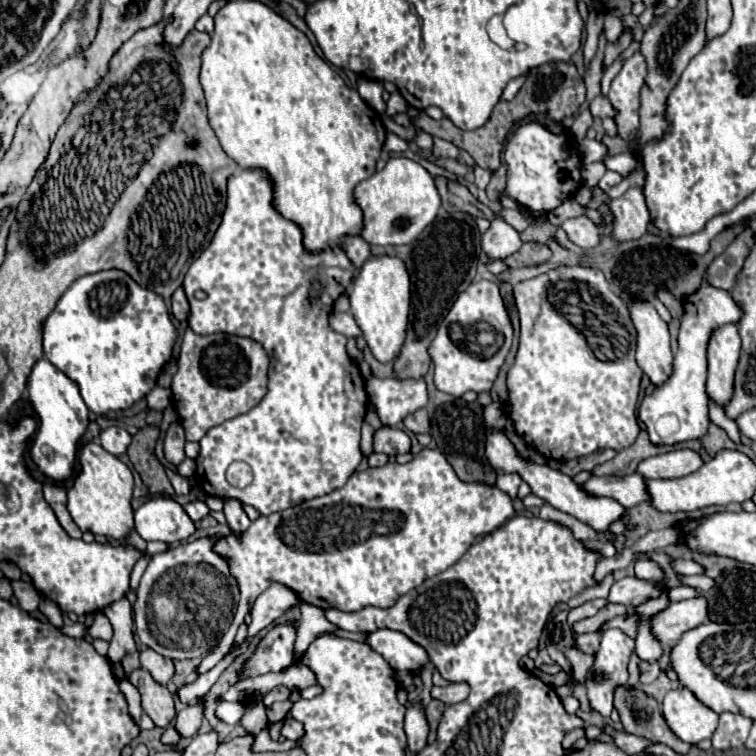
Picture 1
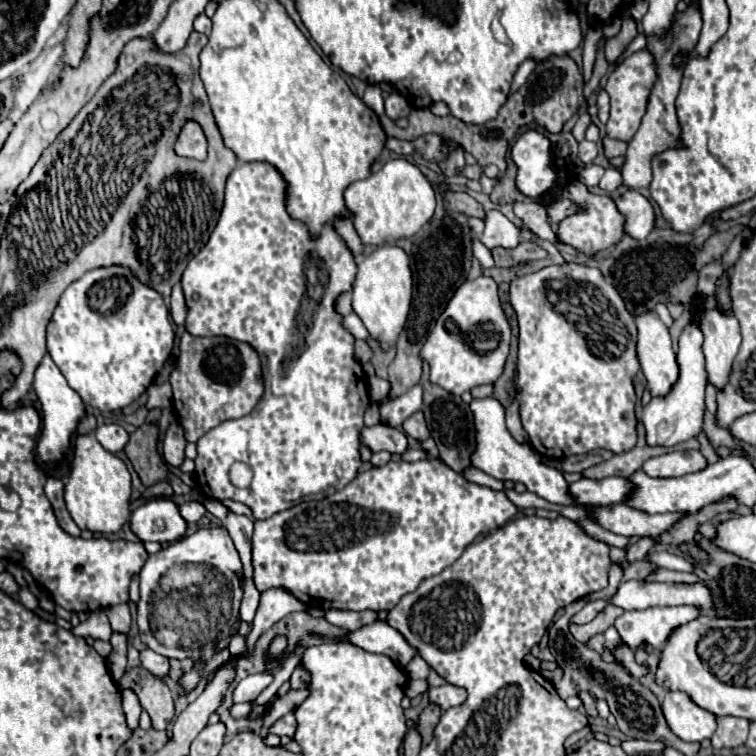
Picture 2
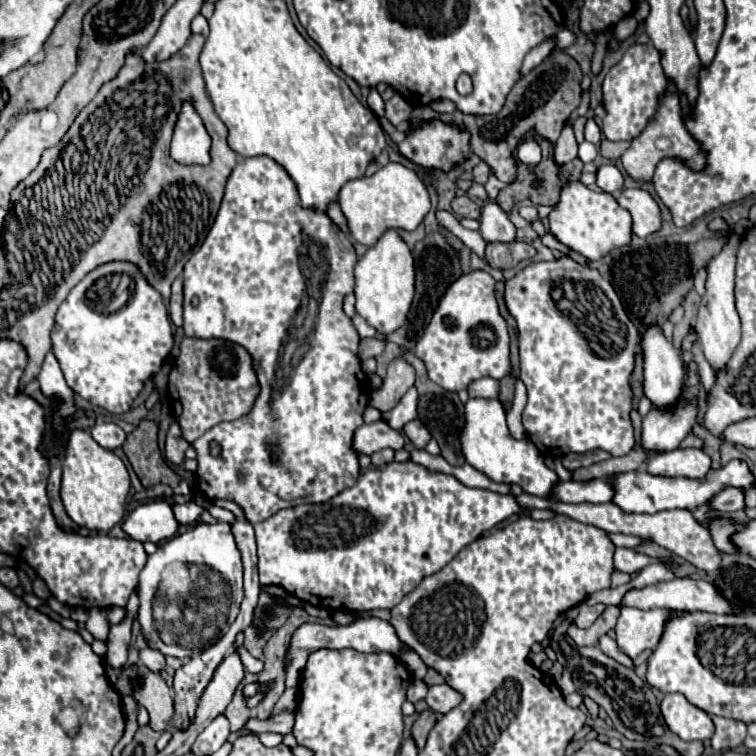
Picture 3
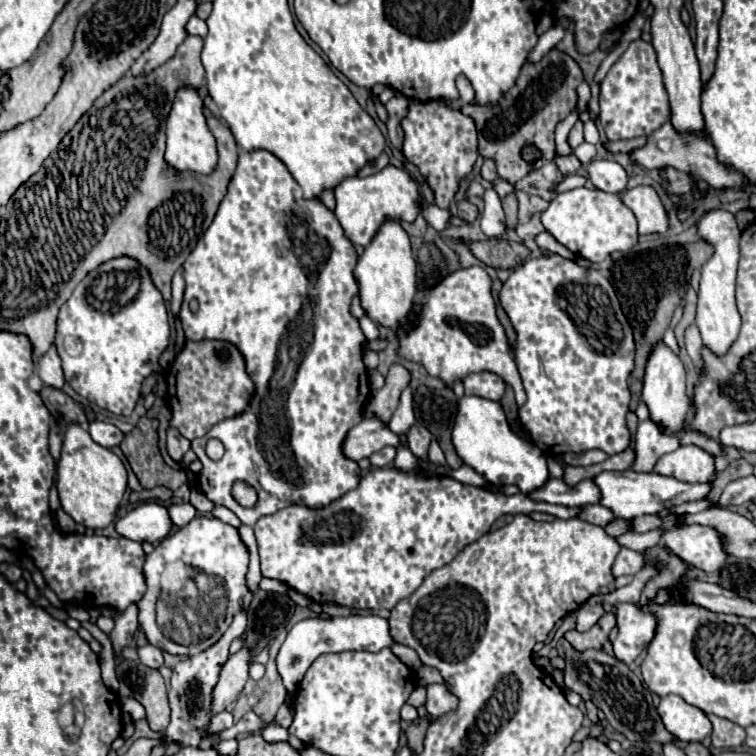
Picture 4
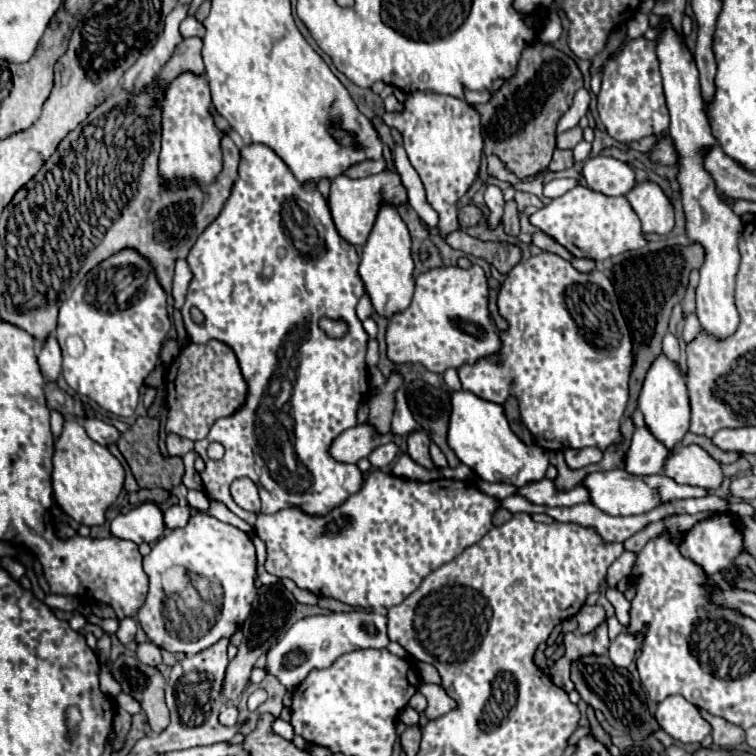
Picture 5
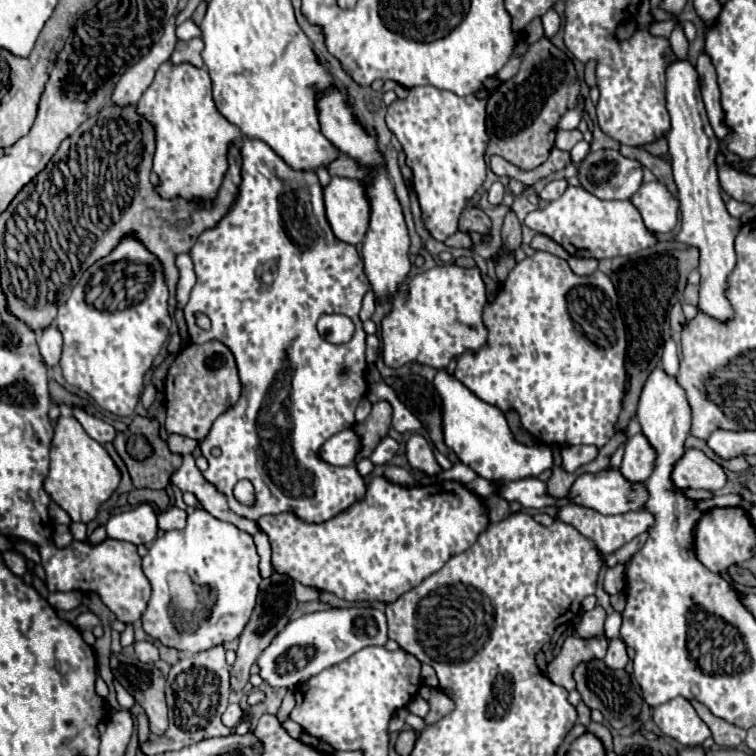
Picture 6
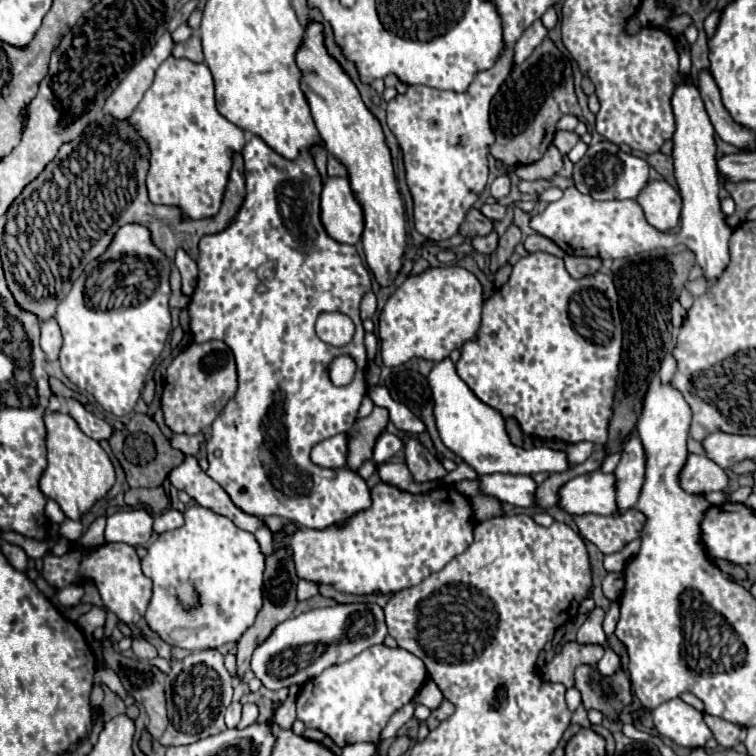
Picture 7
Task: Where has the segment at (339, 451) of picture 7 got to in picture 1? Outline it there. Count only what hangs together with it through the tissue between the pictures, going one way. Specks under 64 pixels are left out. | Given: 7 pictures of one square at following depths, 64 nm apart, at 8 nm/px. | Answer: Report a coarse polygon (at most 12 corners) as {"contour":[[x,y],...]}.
{"contour":[[390,426],[374,432],[374,452],[396,456],[410,450],[406,432]]}

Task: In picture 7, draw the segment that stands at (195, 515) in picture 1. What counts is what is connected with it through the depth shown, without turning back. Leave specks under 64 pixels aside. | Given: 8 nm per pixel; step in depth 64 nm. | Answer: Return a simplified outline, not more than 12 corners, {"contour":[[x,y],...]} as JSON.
{"contour":[[172,508],[154,516],[154,532],[162,534],[184,524]]}

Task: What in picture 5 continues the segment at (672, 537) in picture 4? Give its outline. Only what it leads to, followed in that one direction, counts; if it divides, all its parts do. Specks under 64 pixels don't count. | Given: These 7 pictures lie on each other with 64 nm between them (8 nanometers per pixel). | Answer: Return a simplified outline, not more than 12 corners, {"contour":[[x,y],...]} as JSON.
{"contour":[[738,514],[694,524],[680,552],[706,574],[726,570],[744,550]]}

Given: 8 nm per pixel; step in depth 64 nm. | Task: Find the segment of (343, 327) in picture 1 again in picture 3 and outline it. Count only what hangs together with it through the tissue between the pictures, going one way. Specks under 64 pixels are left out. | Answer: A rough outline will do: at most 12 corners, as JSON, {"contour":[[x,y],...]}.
{"contour":[[354,316],[352,322],[364,338],[376,336],[376,330],[362,318]]}

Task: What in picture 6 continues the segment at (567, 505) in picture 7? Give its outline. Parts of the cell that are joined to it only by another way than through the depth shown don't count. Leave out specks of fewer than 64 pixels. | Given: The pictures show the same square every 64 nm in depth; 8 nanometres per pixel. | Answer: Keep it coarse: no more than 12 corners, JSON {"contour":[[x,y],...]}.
{"contour":[[618,468],[582,474],[568,492],[574,506],[600,514],[642,510],[644,484]]}

